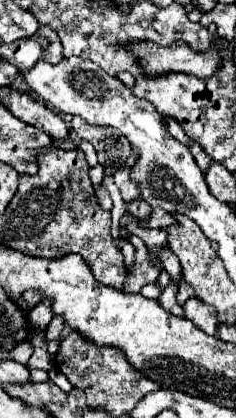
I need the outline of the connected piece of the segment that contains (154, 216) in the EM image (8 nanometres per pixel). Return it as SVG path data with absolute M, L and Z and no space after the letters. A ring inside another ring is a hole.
M153 209L149 221L141 223L143 227L157 227L157 229L167 229L169 225L175 225L175 217L171 213L165 213L163 209Z

